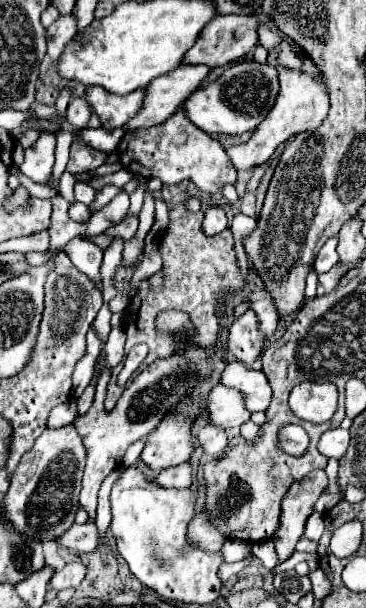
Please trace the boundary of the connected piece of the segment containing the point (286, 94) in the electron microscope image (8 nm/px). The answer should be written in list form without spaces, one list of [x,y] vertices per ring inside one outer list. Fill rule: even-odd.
[[[279,68],[279,84],[281,84],[281,90],[275,100],[275,106],[271,108],[267,118],[255,128],[253,136],[245,144],[237,144],[227,150],[227,156],[231,158],[237,170],[253,170],[257,166],[263,166],[279,144],[283,144],[287,138],[293,138],[303,130],[315,130],[327,116],[327,110],[329,110],[327,88],[319,78],[307,76],[299,70],[291,72],[285,68]]]

